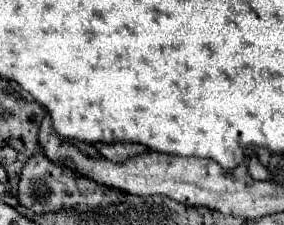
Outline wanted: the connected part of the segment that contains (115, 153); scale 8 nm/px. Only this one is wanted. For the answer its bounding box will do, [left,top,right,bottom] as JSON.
[92,142,146,162]

